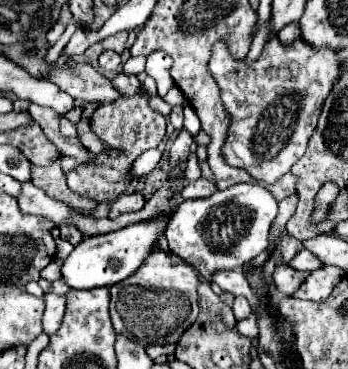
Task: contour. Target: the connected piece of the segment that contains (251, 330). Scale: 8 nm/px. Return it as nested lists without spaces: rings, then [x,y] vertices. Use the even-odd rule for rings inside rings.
[[[252,313],[250,317],[238,321],[238,331],[250,339],[256,339],[258,337],[258,315]]]

